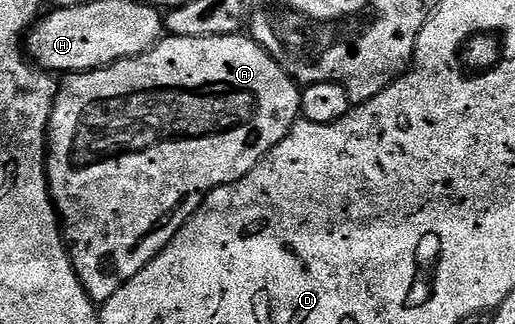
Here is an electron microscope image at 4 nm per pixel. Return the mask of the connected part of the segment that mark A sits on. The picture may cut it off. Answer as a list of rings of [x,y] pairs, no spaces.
[[[247,33],[230,36],[206,36],[205,38],[161,37],[160,41],[145,54],[133,58],[123,58],[109,66],[97,70],[86,70],[82,74],[67,75],[59,83],[56,91],[56,103],[48,125],[48,190],[52,194],[52,203],[60,215],[60,224],[64,232],[64,241],[68,243],[68,255],[72,258],[82,280],[82,288],[93,302],[103,304],[122,288],[166,248],[166,244],[186,224],[186,220],[206,200],[214,188],[234,184],[249,174],[260,161],[272,151],[290,132],[290,128],[301,117],[301,87],[291,78]]]

